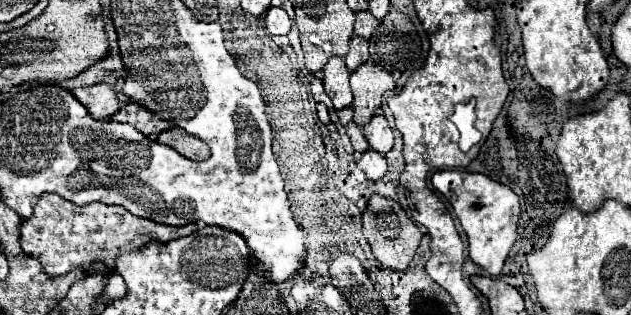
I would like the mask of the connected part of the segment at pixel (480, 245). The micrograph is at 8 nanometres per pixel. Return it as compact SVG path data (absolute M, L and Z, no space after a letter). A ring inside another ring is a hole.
M439 170L433 174L431 182L435 190L439 190L451 202L455 216L459 218L461 228L469 238L471 260L485 268L491 276L501 274L505 258L517 238L517 220L521 212L517 194L505 184L465 170Z

